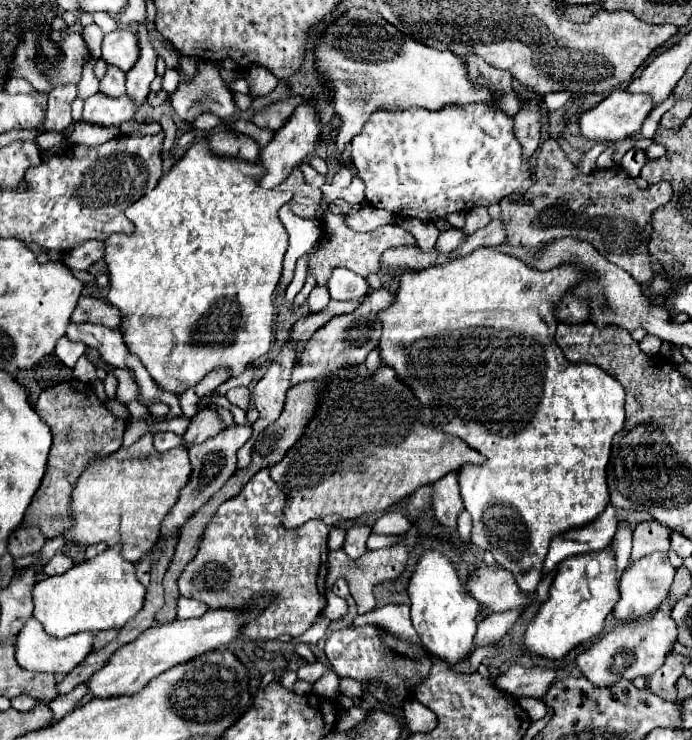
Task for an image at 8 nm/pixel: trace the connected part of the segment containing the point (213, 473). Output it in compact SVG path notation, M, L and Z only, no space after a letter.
M244 424L244 426L232 426L232 428L224 428L220 434L216 434L214 438L202 442L202 444L196 444L196 446L190 446L190 462L194 466L192 470L192 476L190 476L190 482L184 486L184 490L180 492L180 500L176 502L176 506L172 508L172 512L166 516L164 520L164 526L162 526L162 534L170 534L172 530L180 530L182 524L200 508L204 506L214 492L218 492L224 482L236 472L236 452L240 446L244 446L244 442L250 438L252 434L252 426L250 424Z

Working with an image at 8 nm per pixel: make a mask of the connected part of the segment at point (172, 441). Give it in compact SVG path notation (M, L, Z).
M158 432L158 434L154 434L154 448L158 452L166 452L166 450L176 448L180 444L182 444L182 438L172 434L172 432Z

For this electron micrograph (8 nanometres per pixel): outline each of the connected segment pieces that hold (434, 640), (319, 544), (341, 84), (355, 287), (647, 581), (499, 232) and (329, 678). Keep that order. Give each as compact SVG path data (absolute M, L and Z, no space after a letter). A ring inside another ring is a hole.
M426 550L408 584L410 596L410 618L412 626L422 638L424 646L432 656L446 660L448 664L460 664L472 648L472 640L476 634L476 618L478 618L478 604L458 580L454 564L438 550Z
M260 470L254 478L250 478L250 482L236 498L224 502L212 516L212 522L208 522L204 530L204 538L200 550L196 552L196 558L188 562L178 580L178 590L184 598L200 600L210 608L246 608L248 604L252 604L252 598L258 592L276 594L276 600L270 604L270 608L266 608L262 616L252 620L242 630L242 634L248 638L272 640L278 638L278 632L298 638L314 624L314 620L326 606L326 570L322 570L322 554L328 554L328 526L322 520L310 520L296 530L286 530L282 526L284 502L286 496L270 478L270 470Z
M350 8L328 26L328 32L316 46L316 66L322 78L334 84L332 104L342 118L342 130L336 136L338 154L376 110L404 110L412 106L438 110L452 104L496 106L500 98L490 86L478 86L468 80L468 68L460 56L414 42L366 8Z
M336 268L326 286L332 300L364 300L368 294L368 282L348 268Z
M666 552L648 554L636 562L630 562L622 572L622 598L616 604L616 608L612 610L612 616L622 622L622 620L642 618L642 616L654 612L668 596L670 586L674 582L674 572L676 570L670 566Z
M492 220L486 228L480 228L476 230L474 234L470 234L466 238L466 242L456 248L450 256L452 258L458 258L458 256L468 256L470 252L474 252L476 248L482 248L482 246L498 246L506 242L506 228L504 228L504 222L502 220Z
M328 670L324 672L324 676L320 676L316 682L314 682L314 694L320 694L320 696L326 696L326 698L334 698L340 694L338 690L338 676Z

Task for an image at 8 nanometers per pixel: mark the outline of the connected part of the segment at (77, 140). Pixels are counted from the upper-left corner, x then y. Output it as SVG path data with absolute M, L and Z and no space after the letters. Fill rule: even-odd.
M76 120L74 130L70 134L70 142L74 144L84 144L84 146L100 146L112 138L120 136L120 128L104 128L104 126L92 126L88 122Z

